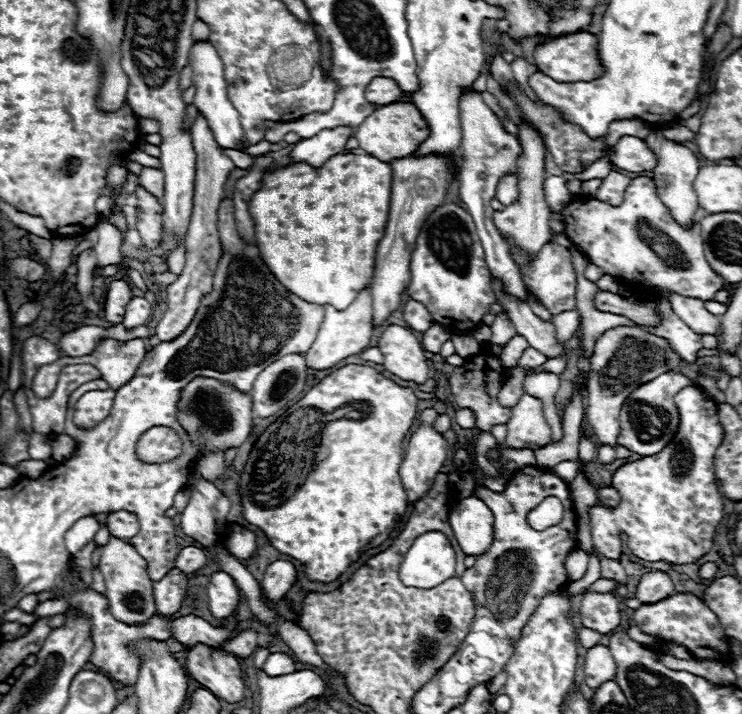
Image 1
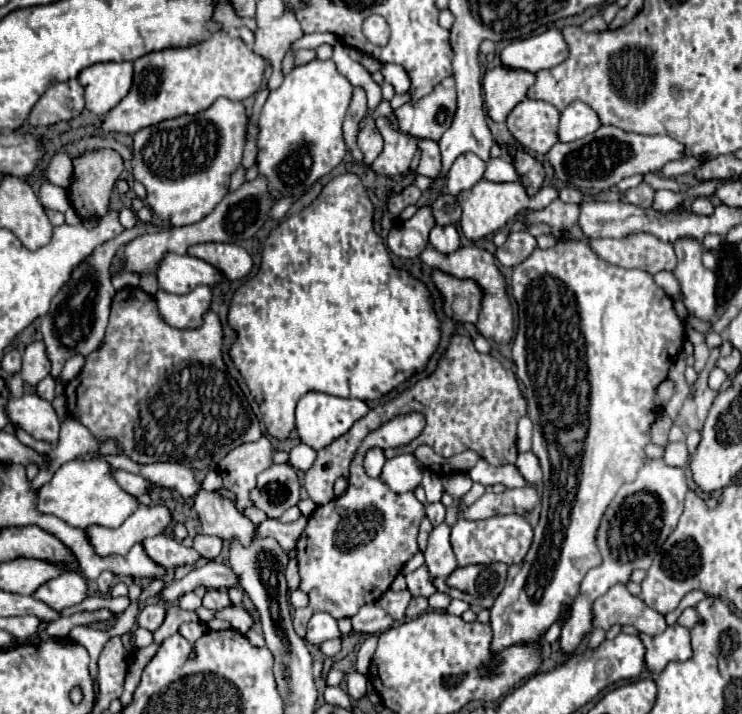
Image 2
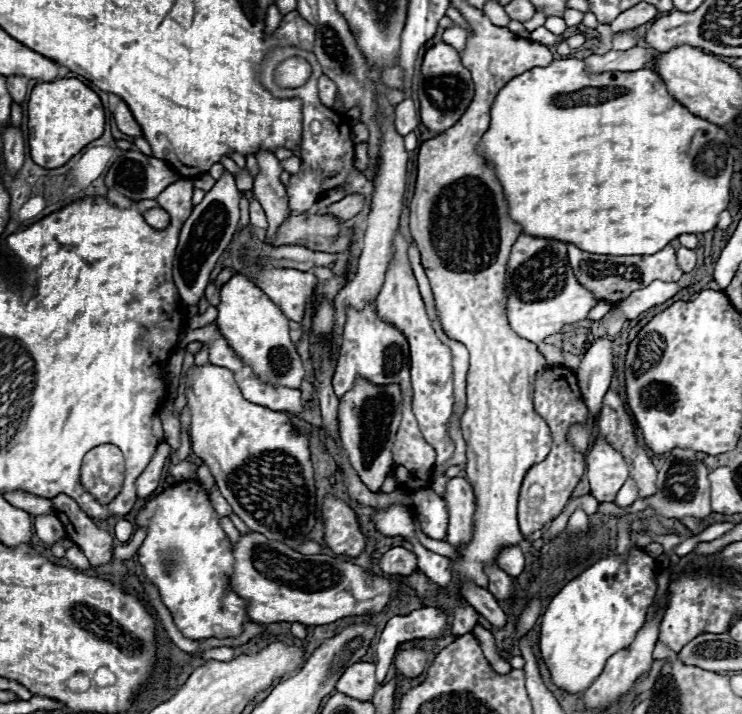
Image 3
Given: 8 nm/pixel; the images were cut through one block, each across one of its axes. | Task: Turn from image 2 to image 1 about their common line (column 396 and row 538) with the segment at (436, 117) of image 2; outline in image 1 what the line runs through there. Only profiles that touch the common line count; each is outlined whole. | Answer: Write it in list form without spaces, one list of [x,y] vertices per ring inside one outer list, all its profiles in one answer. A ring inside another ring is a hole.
[[[110,536],[108,544],[102,548],[98,568],[106,582],[106,598],[110,602],[110,612],[126,624],[144,624],[156,614],[152,598],[152,580],[146,572],[146,560],[136,552],[136,548],[122,538]]]

